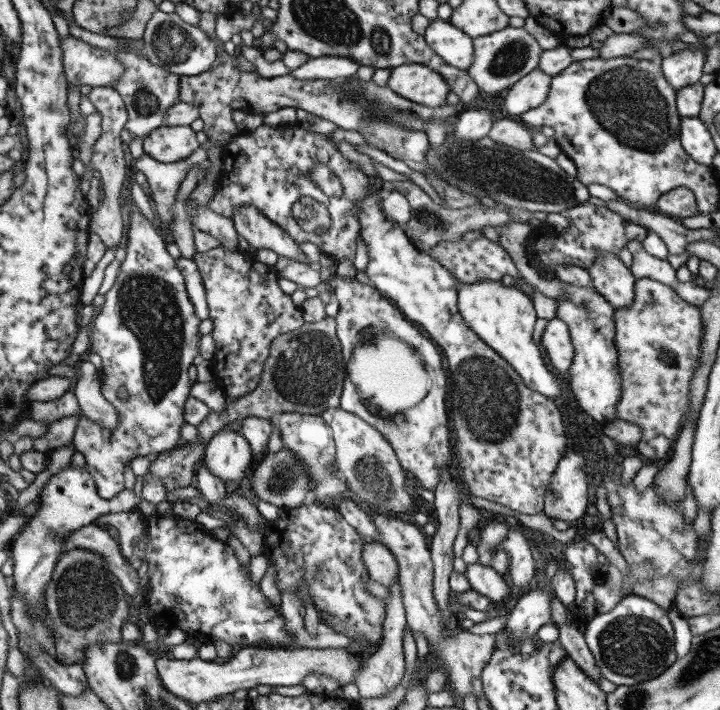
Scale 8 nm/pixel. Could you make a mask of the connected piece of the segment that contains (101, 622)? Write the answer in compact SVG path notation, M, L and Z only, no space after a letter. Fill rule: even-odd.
M66 548L58 557L51 579L45 602L55 626L57 660L64 666L75 666L92 643L122 642L122 625L128 620L128 608L133 600L122 589L116 575L110 574L102 556L82 548ZM74 568L78 572L74 572Z

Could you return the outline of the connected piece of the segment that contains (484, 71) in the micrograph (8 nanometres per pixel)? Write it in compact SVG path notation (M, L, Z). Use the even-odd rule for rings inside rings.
M508 25L502 30L473 39L474 62L466 71L482 92L499 96L520 78L536 69L543 53L540 43L524 27Z

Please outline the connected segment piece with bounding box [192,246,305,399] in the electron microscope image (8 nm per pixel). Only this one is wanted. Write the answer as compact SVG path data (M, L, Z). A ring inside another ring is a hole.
M223 246L195 254L192 260L197 264L203 278L209 318L212 320L212 333L216 352L210 359L211 369L215 373L213 382L226 397L240 398L250 394L260 386L264 364L270 355L270 346L282 334L297 330L305 324L300 306L295 306L289 295L278 284L278 273L274 265L258 262L254 255L238 250L225 250Z

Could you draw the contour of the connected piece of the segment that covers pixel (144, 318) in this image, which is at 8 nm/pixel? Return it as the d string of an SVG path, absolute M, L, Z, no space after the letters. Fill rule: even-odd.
M129 188L125 189L124 204L128 206L130 212L131 221L128 231L128 243L126 244L126 258L121 262L119 267L119 273L117 278L111 287L111 289L104 295L104 304L98 308L97 314L94 321L90 324L89 338L90 340L90 350L98 355L102 359L102 367L100 369L100 380L101 380L101 393L102 396L116 409L117 412L117 425L115 429L109 431L104 428L99 422L89 419L88 417L82 417L78 421L75 428L75 436L73 437L74 449L80 453L84 454L86 457L85 469L92 475L94 479L97 493L105 499L115 497L122 489L125 488L123 482L123 469L126 464L129 464L134 458L142 458L142 456L160 456L168 452L168 450L178 450L180 445L184 443L180 434L181 426L186 423L183 417L183 410L186 399L190 396L190 391L192 385L190 384L190 378L188 371L192 364L196 364L199 360L199 347L200 347L200 332L198 332L198 327L200 327L200 318L196 318L196 312L194 312L194 306L190 302L186 287L185 278L177 267L176 260L168 253L166 249L167 242L162 239L162 236L156 231L156 226L149 222L147 218L141 215L138 207L132 202ZM118 390L124 390L128 393L128 398L126 400L120 400L118 398Z

